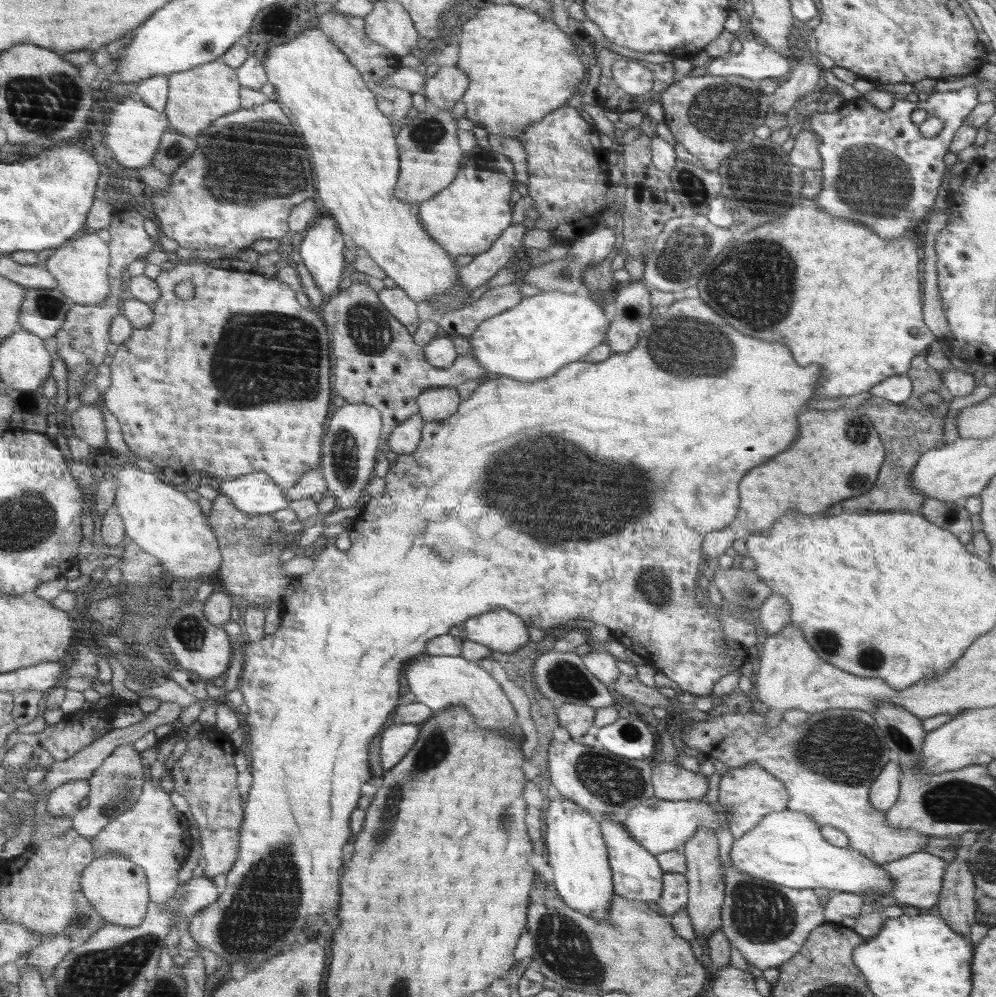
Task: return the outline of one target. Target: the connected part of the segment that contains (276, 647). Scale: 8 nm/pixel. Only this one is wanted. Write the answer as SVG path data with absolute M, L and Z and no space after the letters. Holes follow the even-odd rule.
M686 298L685 300L677 300L669 306L669 308L662 310L660 315L655 319L652 328L643 333L639 342L636 344L636 347L633 350L630 350L630 352L612 353L602 362L586 362L584 360L574 361L562 366L558 373L554 373L554 376L540 378L532 382L522 382L504 375L494 376L492 377L494 380L484 381L474 393L472 393L472 396L470 396L468 400L462 401L457 412L452 414L448 419L438 422L425 422L423 424L421 439L416 450L410 454L397 456L394 466L390 467L386 476L384 476L384 492L379 495L372 495L365 506L364 512L357 516L352 526L352 530L348 533L351 540L350 550L341 552L336 546L326 546L325 550L315 559L314 569L293 580L292 585L294 585L294 594L288 596L288 598L284 598L283 604L281 605L282 622L276 632L274 632L274 634L265 635L262 640L242 644L242 653L245 657L237 681L238 688L243 694L244 703L248 706L248 714L241 717L243 719L245 731L247 733L250 732L250 748L248 748L250 752L248 752L248 754L252 757L252 762L250 762L249 768L254 780L252 780L250 792L248 792L248 799L243 805L242 829L240 830L240 854L236 857L236 865L234 865L234 868L227 873L227 890L225 893L221 894L221 898L218 899L218 902L211 904L207 909L204 909L202 913L198 913L198 915L190 921L189 930L191 936L197 940L200 947L215 952L220 957L222 963L229 963L231 965L234 962L238 962L238 964L244 964L247 968L247 972L250 972L256 970L258 966L262 966L264 962L268 962L270 958L274 958L276 954L286 952L286 948L290 948L292 944L296 944L296 938L294 938L294 936L296 936L302 928L306 928L306 922L304 922L304 920L308 920L308 916L324 914L324 912L334 912L334 910L336 910L334 906L338 906L338 900L340 900L340 868L342 868L342 860L340 860L340 858L342 858L342 848L344 848L346 840L348 840L350 834L352 834L350 828L348 828L348 824L350 824L350 814L352 814L352 810L358 808L356 802L360 800L360 786L362 786L364 782L370 780L370 764L368 764L368 746L370 746L370 740L382 730L382 726L384 726L384 722L388 720L390 712L398 706L398 700L402 700L400 698L400 682L398 682L398 680L400 680L400 672L404 670L404 666L408 664L408 660L414 658L414 656L420 656L420 654L424 652L424 648L427 648L427 643L431 641L432 638L448 634L448 631L452 626L456 626L457 624L462 625L462 622L468 621L472 617L479 616L500 607L504 607L517 615L520 615L520 618L523 618L523 621L527 623L528 627L533 626L534 628L542 628L543 630L544 628L552 628L552 626L566 624L568 620L584 618L586 620L591 620L595 624L602 624L602 626L609 628L616 641L620 642L620 644L624 644L624 646L634 652L634 654L642 656L646 664L658 668L666 678L670 678L672 682L676 682L682 690L697 696L710 695L712 693L712 688L714 688L714 684L718 682L722 676L726 676L726 674L730 674L731 672L734 672L734 670L741 668L749 658L748 653L746 652L747 648L733 638L726 636L724 630L722 630L720 618L725 612L722 614L712 612L712 614L710 614L710 612L708 612L708 609L710 608L704 608L702 602L700 602L700 604L696 602L696 576L698 576L700 556L703 554L703 552L700 552L700 546L703 546L702 540L704 540L704 534L723 529L724 526L728 527L735 521L735 518L738 515L738 502L740 502L740 498L738 498L738 484L740 484L742 476L744 476L750 468L760 466L760 464L768 462L772 456L784 452L784 450L796 440L798 428L800 428L798 422L796 422L796 416L798 416L800 410L806 406L806 402L814 396L814 388L816 388L816 384L818 384L820 374L822 374L822 368L820 368L818 364L810 364L810 366L806 366L806 368L798 366L798 364L794 362L792 352L790 352L788 346L784 346L784 344L780 344L780 342L762 342L762 340L744 336L744 334L740 334L738 330L730 328L730 326L724 322L722 316L716 316L716 312L714 312L708 304L704 304L700 298ZM540 434L560 434L560 438L565 438L565 440L550 438L550 436L540 436ZM514 446L516 446L516 450L512 450L506 458L502 458L502 462L498 462L498 456L506 454L506 450L510 450L510 448L514 448ZM611 462L636 462L636 466L648 466L648 474L652 474L652 478L656 478L656 510L652 510L652 514L648 514L648 518L644 518L644 522L634 522L634 520L638 520L642 514L646 514L646 512L648 512L648 506L652 504L652 496L650 496L648 480L644 478L644 472L638 470L638 468L634 468L634 466L622 466L622 464L612 464L612 466L608 466L608 464L606 464ZM490 464L492 464L492 470L488 470L488 494L486 494L486 498L492 502L494 508L502 510L502 514L504 514L506 518L512 518L512 522L524 526L524 530L528 530L528 534L520 532L518 526L510 524L510 520L506 520L502 514L496 514L496 510L488 510L488 500L484 498L484 484L486 484L486 470L484 470L484 468L488 468ZM618 528L620 528L620 534L616 534L616 538L596 538L596 542L586 542L586 544L578 544L578 546L574 546L574 548L564 548L564 550L558 550L558 546L548 546L548 544L562 544L562 542L568 542L568 540L586 540L586 538L594 538L594 536L608 536L608 534L614 534ZM334 596L336 596L336 600L340 600L340 602L336 602L336 604L338 604L338 606L336 606L336 612L346 612L346 614L334 614Z

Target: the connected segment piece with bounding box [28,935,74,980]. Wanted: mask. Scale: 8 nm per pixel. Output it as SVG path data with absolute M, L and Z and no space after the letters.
M56 936L50 942L44 942L28 956L28 962L40 971L44 970L44 978L48 980L54 968L64 961L64 956L74 948L74 940L70 936Z

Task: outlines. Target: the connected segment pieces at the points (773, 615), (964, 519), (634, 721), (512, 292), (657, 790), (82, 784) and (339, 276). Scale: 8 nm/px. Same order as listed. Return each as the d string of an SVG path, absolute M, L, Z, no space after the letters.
M771 594L760 606L760 616L757 620L759 629L764 628L767 636L774 636L791 622L791 606L786 598Z
M928 497L922 505L922 514L926 519L936 523L936 526L951 531L952 534L964 544L970 542L975 531L970 522L971 514L964 508L961 502L940 501Z
M634 712L627 718L619 717L612 724L603 726L596 738L596 742L605 750L628 759L653 756L656 746L652 734L648 732L648 726Z
M518 284L488 289L479 300L436 317L441 333L470 338L482 321L496 317L523 301Z
M677 763L653 766L653 795L664 801L703 799L709 792L709 778L690 772Z
M74 780L58 788L50 797L48 812L55 817L68 817L69 814L80 812L80 804L89 798L92 786L89 780Z
M322 208L322 213L308 230L304 233L300 249L300 260L304 262L312 275L316 286L320 289L325 300L335 297L340 293L340 283L343 280L343 272L347 266L346 261L346 238L339 228L339 223Z

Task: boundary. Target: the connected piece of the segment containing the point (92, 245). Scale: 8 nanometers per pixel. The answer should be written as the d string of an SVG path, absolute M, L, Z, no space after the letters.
M87 231L79 239L72 239L57 249L46 262L47 268L59 280L59 287L80 306L100 305L112 297L110 270L112 251L109 242L102 240L95 231Z

